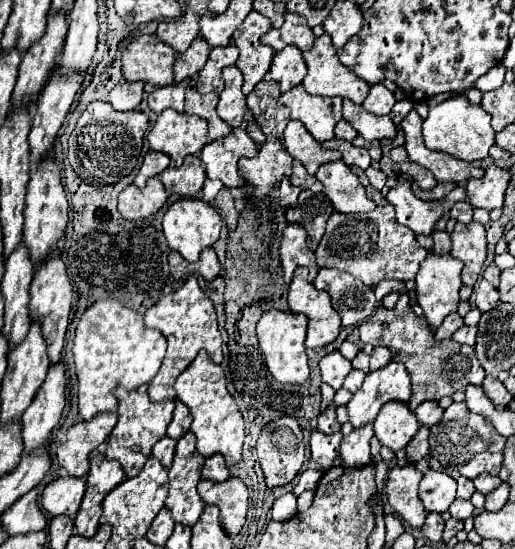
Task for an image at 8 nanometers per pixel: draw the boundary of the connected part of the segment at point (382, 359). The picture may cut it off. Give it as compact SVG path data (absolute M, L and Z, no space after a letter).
M375 346L371 352L371 370L379 370L391 362L391 352L385 346Z

